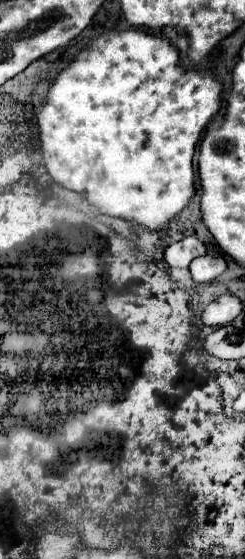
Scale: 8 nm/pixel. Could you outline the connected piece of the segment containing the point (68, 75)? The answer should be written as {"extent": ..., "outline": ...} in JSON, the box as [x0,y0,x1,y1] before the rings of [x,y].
{"extent":[37,30,221,230],"outline":[[[123,30],[123,32],[105,32],[95,42],[91,42],[85,50],[77,54],[77,58],[57,74],[53,86],[47,92],[47,100],[37,116],[39,120],[39,132],[41,132],[41,150],[45,166],[55,182],[61,186],[81,192],[87,196],[87,200],[97,206],[103,214],[125,218],[137,226],[145,226],[151,230],[163,230],[171,218],[175,218],[191,200],[195,188],[193,188],[193,152],[195,144],[201,136],[201,132],[207,128],[207,124],[213,120],[213,116],[219,112],[221,106],[221,84],[213,80],[209,72],[191,72],[183,70],[179,66],[179,52],[163,38],[151,36],[143,30]]]}

